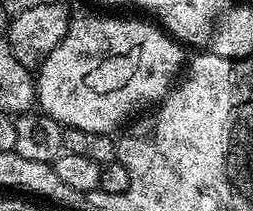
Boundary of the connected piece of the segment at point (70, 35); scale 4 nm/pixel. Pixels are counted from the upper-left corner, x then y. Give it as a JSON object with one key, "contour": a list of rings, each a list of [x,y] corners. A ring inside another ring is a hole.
{"contour":[[[73,17],[66,36],[62,36],[62,44],[46,56],[35,75],[39,109],[65,128],[73,126],[82,128],[82,132],[112,134],[133,116],[139,115],[143,106],[159,103],[177,81],[185,65],[186,54],[184,58],[185,47],[177,39],[159,25],[148,22],[139,22],[136,18]]]}

